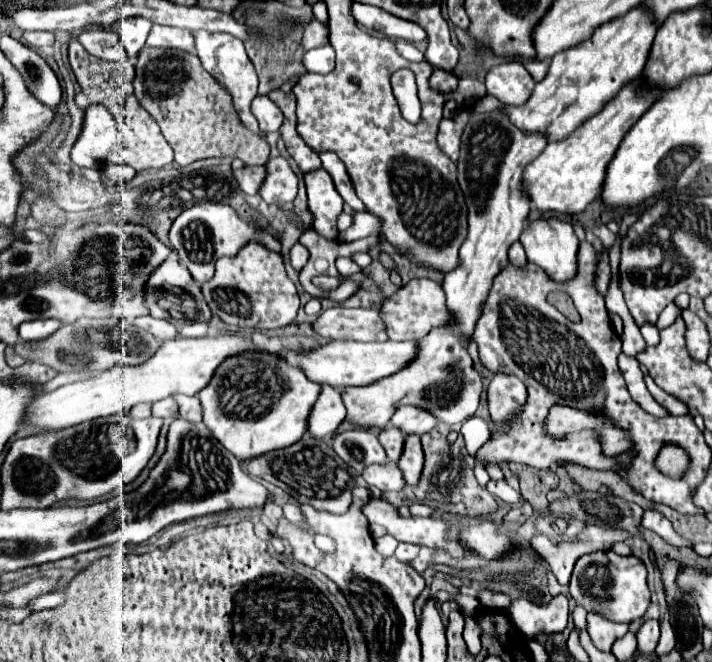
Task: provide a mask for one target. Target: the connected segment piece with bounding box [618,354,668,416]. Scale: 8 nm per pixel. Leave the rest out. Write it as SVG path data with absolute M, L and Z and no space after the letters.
M620 354L618 362L620 362L620 370L622 370L622 374L624 374L628 392L630 392L630 396L638 402L638 406L644 408L646 412L654 414L654 416L666 416L668 412L652 398L652 394L650 394L648 388L646 388L646 384L644 384L644 374L642 374L642 370L640 370L640 364L638 364L634 358L626 356L626 354Z

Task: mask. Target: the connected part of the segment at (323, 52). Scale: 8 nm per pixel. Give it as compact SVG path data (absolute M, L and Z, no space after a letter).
M330 44L318 46L308 50L302 56L302 64L306 68L306 72L314 72L314 74L328 74L334 68L334 50Z

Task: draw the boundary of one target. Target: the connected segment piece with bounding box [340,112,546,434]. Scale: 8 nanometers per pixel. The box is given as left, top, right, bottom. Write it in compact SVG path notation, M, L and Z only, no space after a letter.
M500 112L474 114L470 118L462 134L458 160L458 182L468 204L468 238L460 246L460 266L444 274L442 284L452 320L432 328L424 338L416 340L416 346L420 346L418 356L412 358L410 366L404 366L404 370L368 386L342 388L340 396L348 410L348 422L378 434L386 428L398 406L420 406L446 424L462 424L474 416L480 402L482 378L474 368L466 342L474 334L482 304L488 298L496 274L508 266L508 248L524 230L530 200L522 190L522 170L544 150L544 146L544 136L520 132Z

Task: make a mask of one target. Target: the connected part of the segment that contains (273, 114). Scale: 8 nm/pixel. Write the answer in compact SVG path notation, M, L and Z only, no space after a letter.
M256 96L252 102L252 114L256 116L260 130L264 132L278 132L282 124L280 108L268 96Z

